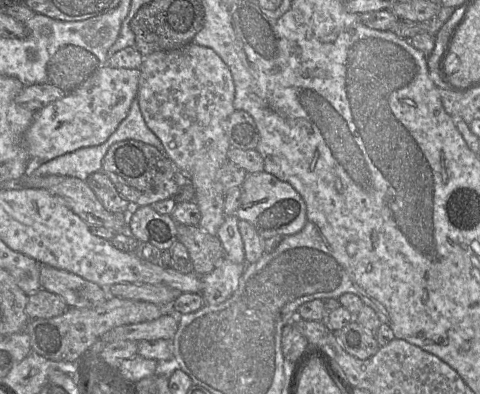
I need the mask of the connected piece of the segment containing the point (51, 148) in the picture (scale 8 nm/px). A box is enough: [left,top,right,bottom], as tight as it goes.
[25,64,140,162]

